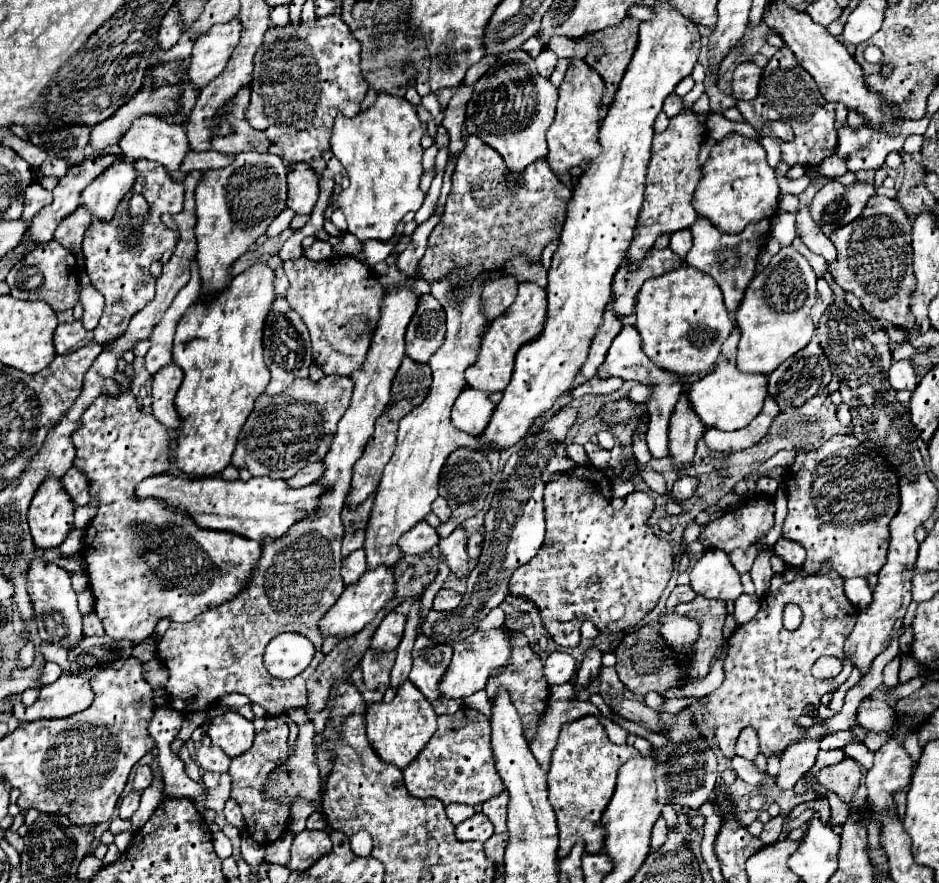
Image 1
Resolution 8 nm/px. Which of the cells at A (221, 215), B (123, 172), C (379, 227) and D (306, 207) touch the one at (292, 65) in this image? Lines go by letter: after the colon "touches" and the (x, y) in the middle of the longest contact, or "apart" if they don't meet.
A: touches (285, 162)
B: apart
C: touches (332, 129)
D: touches (307, 165)

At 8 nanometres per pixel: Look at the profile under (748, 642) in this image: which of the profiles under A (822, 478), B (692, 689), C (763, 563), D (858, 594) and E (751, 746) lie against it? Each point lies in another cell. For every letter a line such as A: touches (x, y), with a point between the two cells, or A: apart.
A: touches (838, 574)
B: touches (723, 670)
C: touches (770, 587)
D: touches (847, 596)
E: touches (756, 736)

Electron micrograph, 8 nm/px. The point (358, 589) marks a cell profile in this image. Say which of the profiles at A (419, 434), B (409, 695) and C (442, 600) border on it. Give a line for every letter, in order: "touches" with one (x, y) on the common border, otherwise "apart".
A: touches (380, 565)
B: apart
C: apart

